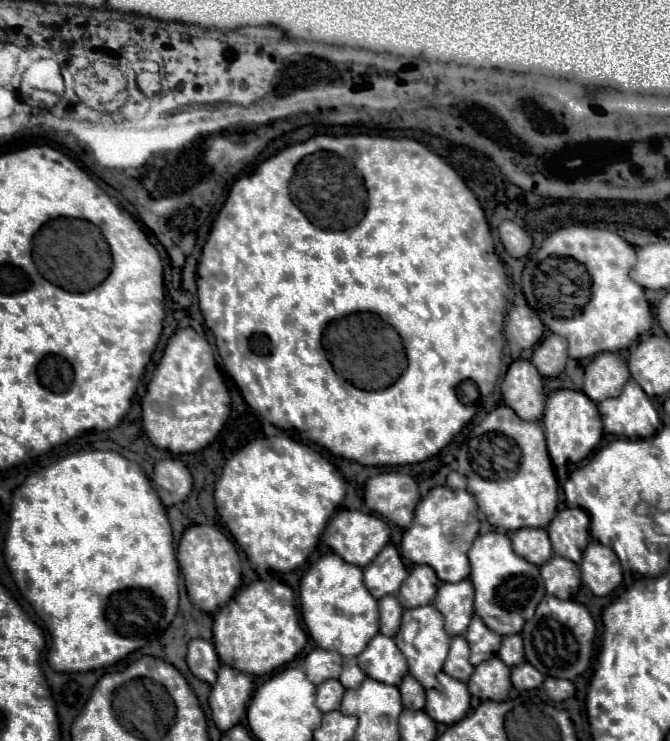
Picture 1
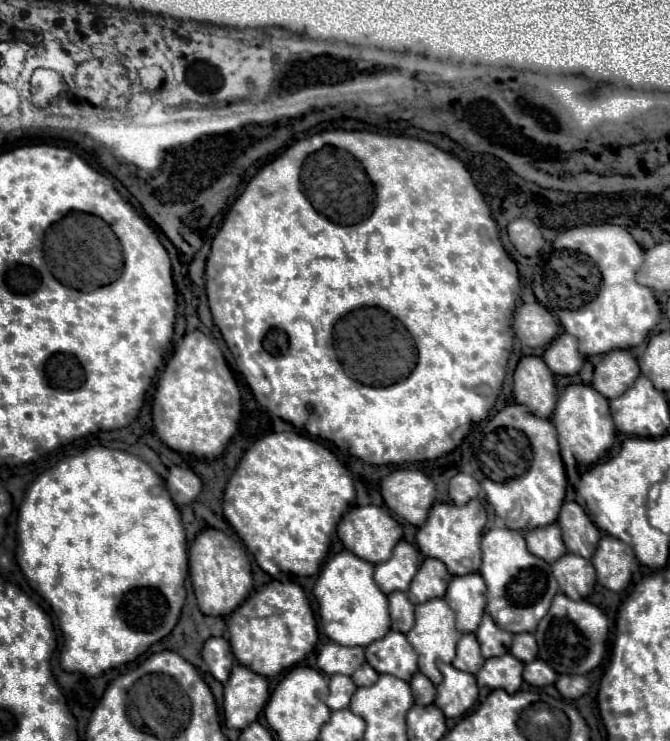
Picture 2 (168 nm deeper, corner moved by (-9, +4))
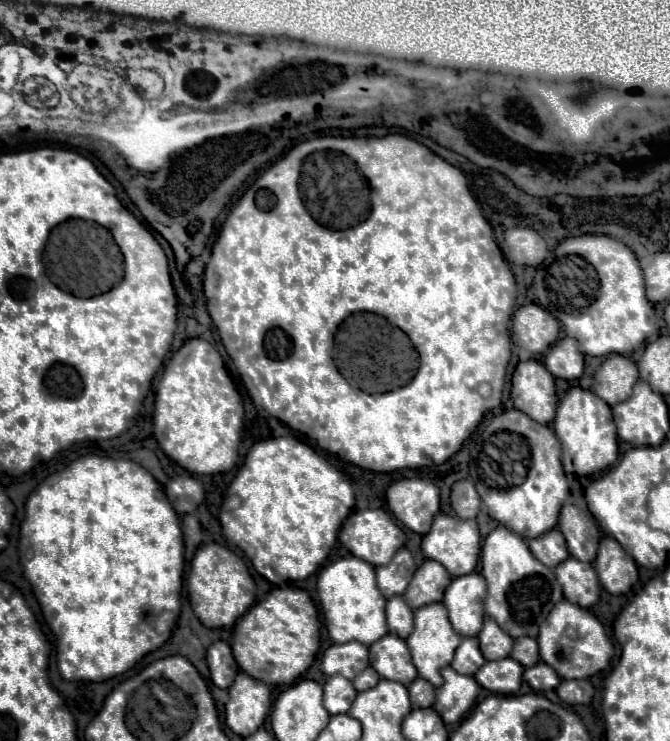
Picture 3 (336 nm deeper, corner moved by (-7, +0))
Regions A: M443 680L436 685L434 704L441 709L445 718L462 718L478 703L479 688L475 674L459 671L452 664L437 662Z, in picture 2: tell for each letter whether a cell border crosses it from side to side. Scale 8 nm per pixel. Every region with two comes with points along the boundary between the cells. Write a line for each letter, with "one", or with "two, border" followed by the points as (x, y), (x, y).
A: one

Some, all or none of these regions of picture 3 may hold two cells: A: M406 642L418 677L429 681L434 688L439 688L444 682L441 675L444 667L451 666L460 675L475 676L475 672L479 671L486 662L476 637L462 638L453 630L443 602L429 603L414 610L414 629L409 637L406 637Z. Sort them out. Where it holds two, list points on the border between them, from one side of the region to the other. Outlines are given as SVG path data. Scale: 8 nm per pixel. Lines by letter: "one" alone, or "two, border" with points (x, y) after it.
A: two, border (462, 638), (454, 650), (450, 665)

